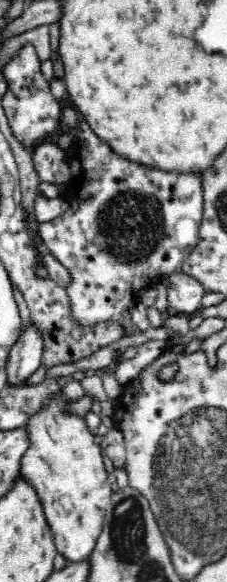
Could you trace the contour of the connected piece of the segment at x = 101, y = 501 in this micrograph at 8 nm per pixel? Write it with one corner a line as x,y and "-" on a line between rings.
64,394
56,395
48,407
32,415
26,423
30,447
21,459
20,474
34,484
57,555
70,564
87,561
94,551
113,492
108,483
110,465
101,446
94,442
95,433
90,431
84,417
65,413
64,400

